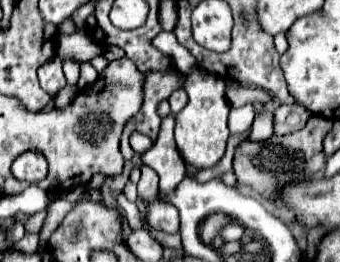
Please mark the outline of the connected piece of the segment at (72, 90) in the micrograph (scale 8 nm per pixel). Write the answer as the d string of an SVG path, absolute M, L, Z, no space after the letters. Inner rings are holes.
M65 86L65 90L61 90L59 92L59 96L55 96L53 100L55 100L55 108L63 108L63 106L67 106L71 100L73 100L73 96L79 92L79 88L77 86Z

